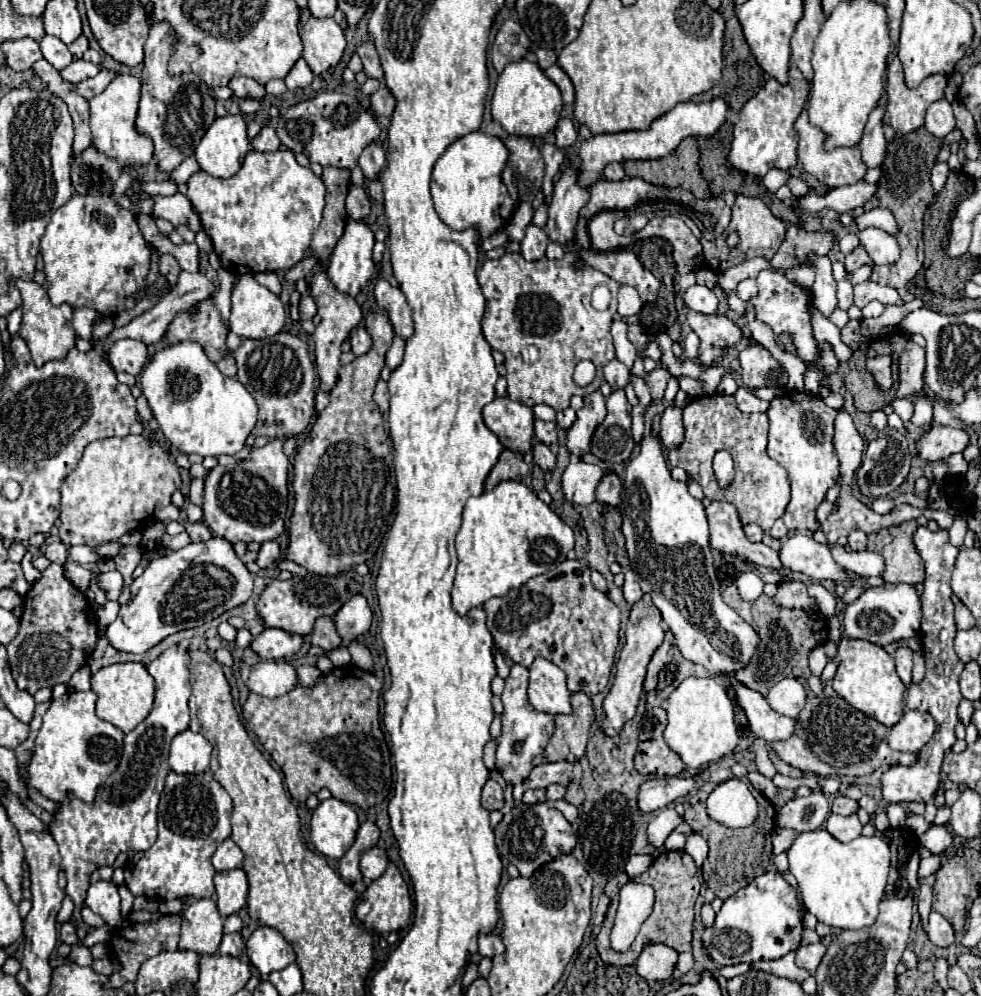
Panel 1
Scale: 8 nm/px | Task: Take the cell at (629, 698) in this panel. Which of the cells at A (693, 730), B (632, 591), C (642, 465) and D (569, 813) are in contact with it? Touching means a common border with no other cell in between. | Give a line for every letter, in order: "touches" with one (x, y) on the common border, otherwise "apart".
A: apart
B: touches (638, 599)
C: touches (655, 607)
D: apart

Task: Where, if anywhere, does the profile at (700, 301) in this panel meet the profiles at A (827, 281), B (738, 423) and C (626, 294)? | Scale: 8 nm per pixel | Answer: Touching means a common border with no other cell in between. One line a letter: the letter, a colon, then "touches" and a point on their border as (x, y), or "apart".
A: apart
B: apart
C: apart

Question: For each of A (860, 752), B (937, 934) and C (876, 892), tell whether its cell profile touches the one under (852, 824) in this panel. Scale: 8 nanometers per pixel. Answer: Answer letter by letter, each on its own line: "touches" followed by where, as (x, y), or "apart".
A: apart
B: apart
C: touches (838, 839)

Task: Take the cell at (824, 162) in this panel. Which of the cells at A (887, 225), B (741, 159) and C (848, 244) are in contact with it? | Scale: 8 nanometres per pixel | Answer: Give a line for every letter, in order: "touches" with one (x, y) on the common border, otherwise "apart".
A: apart
B: touches (798, 137)
C: apart

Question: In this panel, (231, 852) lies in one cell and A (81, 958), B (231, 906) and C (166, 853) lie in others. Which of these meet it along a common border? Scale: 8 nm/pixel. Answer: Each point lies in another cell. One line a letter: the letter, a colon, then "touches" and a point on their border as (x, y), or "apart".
A: apart
B: touches (229, 870)
C: touches (213, 854)

